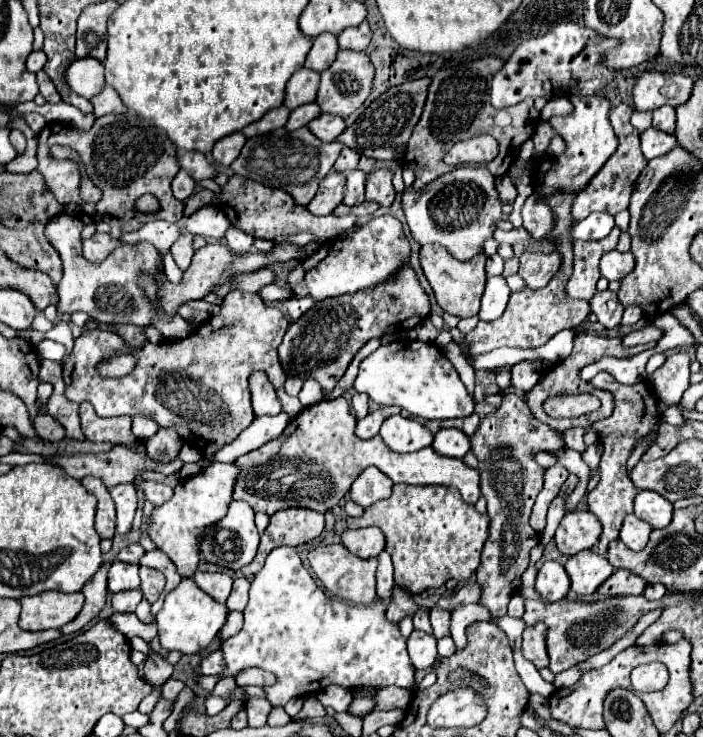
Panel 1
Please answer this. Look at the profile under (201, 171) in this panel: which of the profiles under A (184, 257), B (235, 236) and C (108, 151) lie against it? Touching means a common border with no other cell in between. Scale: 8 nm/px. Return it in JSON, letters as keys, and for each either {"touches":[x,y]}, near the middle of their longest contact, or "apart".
{"A":"apart","B":"apart","C":{"touches":[177,160]}}

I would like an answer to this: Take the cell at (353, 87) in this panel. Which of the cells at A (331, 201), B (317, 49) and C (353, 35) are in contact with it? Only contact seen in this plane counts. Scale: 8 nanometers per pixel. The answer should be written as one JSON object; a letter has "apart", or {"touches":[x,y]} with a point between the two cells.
{"A":"apart","B":{"touches":[331,63]},"C":{"touches":[351,50]}}

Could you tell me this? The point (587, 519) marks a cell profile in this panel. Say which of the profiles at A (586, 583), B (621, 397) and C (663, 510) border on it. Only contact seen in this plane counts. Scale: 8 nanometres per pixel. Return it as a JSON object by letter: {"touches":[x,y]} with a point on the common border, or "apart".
{"A":{"touches":[582,550]},"B":{"touches":[599,522]},"C":"apart"}

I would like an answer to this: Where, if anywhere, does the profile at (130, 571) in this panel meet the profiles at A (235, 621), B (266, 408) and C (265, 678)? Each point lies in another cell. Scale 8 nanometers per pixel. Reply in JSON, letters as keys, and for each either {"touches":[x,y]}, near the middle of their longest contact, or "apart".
{"A":"apart","B":"apart","C":"apart"}

